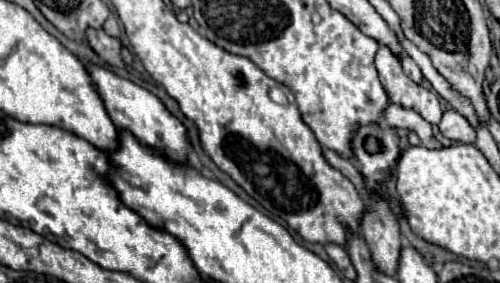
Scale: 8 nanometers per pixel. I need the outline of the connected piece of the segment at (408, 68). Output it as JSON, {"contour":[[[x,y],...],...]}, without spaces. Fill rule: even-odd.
{"contour":[[[399,56],[399,62],[401,62],[401,66],[403,66],[403,72],[411,78],[411,80],[415,80],[417,84],[421,84],[421,80],[423,80],[423,74],[421,74],[421,70],[419,70],[419,66],[409,58],[409,56]]]}

